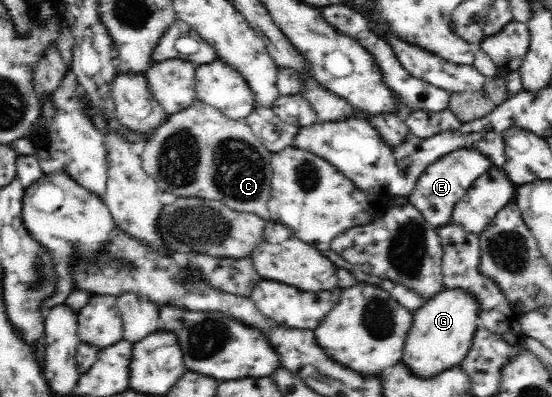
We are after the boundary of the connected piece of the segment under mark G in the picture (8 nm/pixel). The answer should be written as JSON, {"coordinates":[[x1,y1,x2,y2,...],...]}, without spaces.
{"coordinates":[[461,289,443,290,414,311,401,363,413,376,423,379,460,367,471,350,478,318,479,302,473,298,473,294]]}

